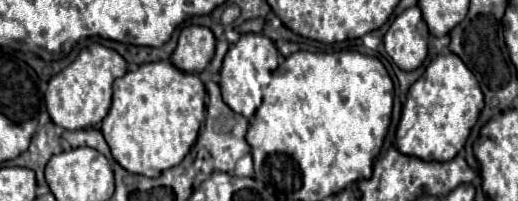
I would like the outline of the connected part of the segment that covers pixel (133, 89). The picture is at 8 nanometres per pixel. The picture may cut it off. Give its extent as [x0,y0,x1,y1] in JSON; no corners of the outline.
[100,61,206,177]

